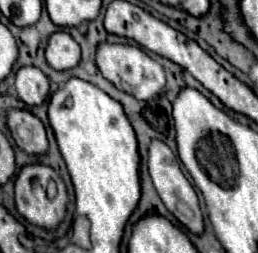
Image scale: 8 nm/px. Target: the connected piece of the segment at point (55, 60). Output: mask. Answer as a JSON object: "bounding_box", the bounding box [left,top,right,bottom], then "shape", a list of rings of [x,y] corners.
{"bounding_box":[46,32,80,70],"shape":[[[54,32],[48,38],[46,60],[54,70],[74,68],[80,60],[80,46],[68,32]]]}

